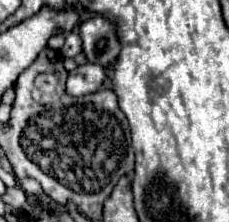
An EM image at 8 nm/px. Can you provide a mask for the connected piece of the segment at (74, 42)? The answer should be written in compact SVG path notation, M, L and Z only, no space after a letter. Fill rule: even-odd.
M70 32L66 35L65 43L60 50L60 54L65 58L74 58L82 51L82 41L79 33Z

